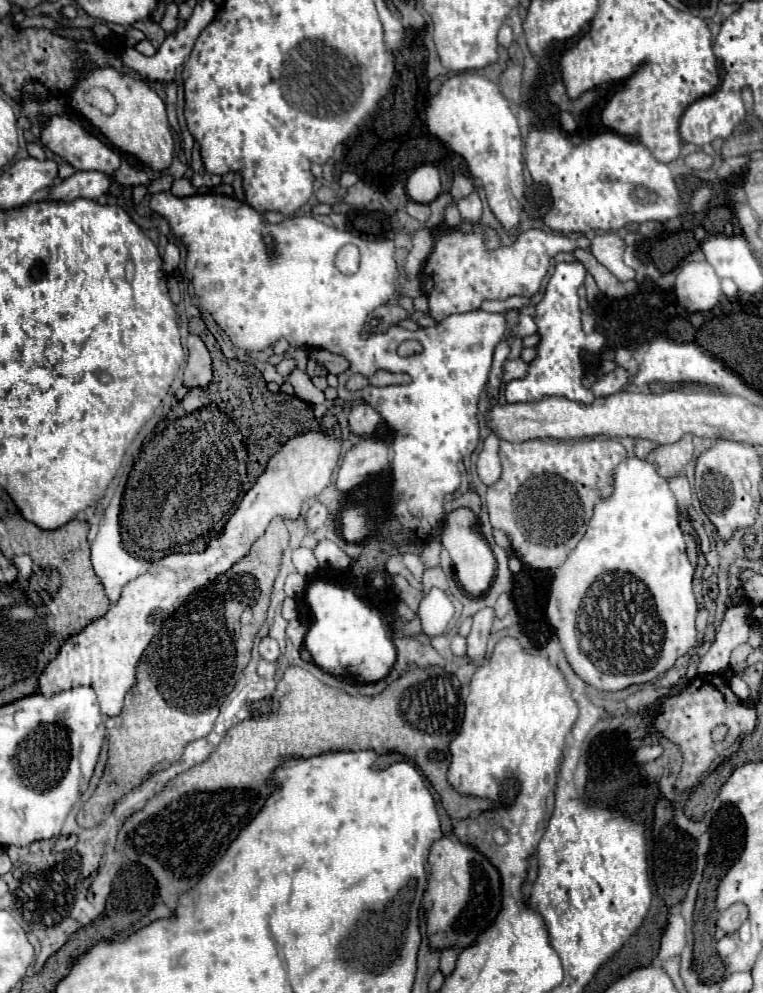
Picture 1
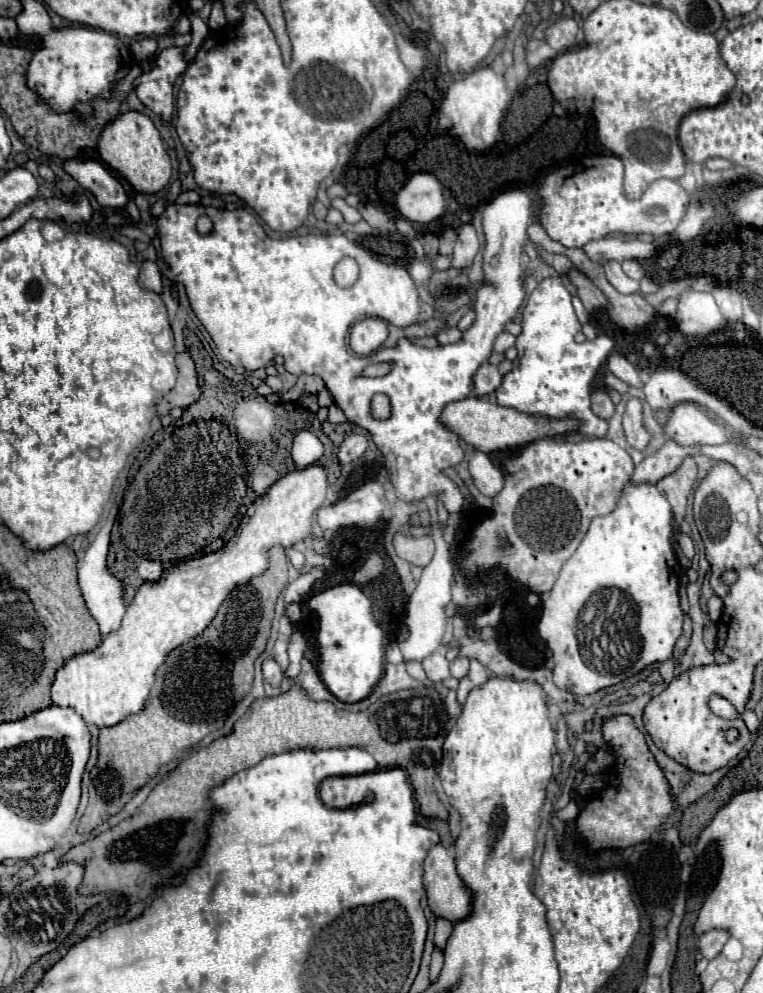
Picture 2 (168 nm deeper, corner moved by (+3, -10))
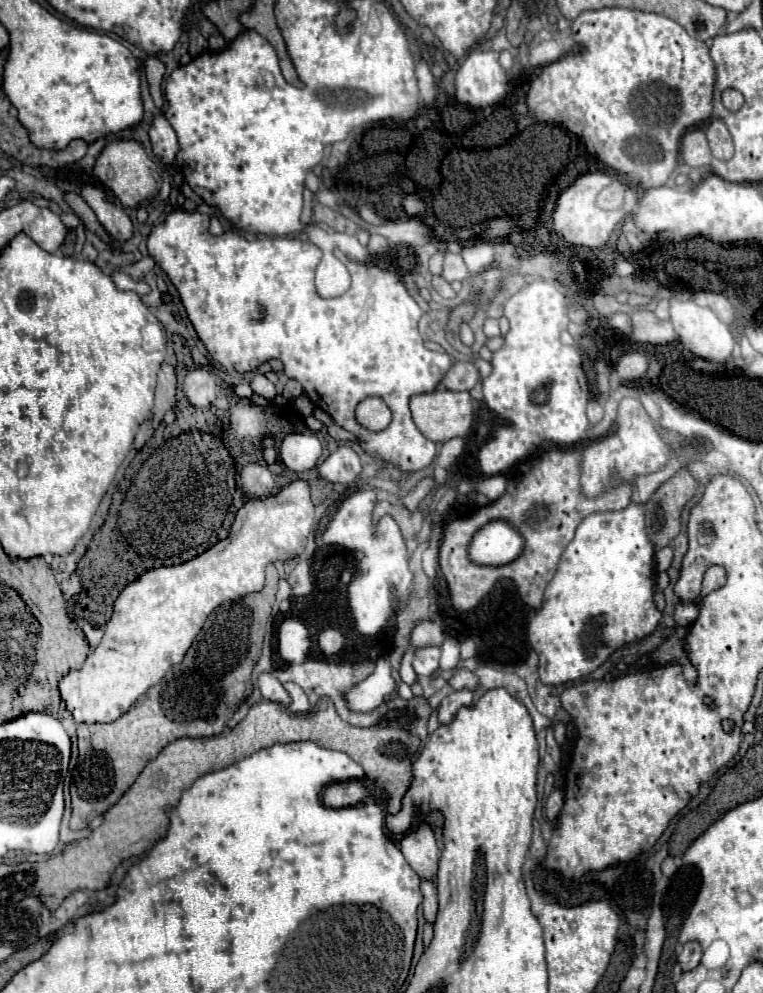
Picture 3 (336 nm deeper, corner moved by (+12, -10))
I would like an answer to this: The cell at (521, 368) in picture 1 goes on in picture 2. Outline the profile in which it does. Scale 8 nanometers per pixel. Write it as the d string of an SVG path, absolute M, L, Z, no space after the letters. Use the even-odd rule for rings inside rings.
M484 363L474 375L474 393L478 397L490 395L496 391L496 387L500 387L500 383L502 383L502 373L498 371L498 367Z

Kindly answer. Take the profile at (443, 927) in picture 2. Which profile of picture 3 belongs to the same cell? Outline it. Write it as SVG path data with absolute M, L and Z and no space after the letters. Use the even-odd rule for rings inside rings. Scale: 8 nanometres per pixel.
M421 879L421 893L423 893L423 915L429 923L435 921L437 915L437 891L429 879Z

